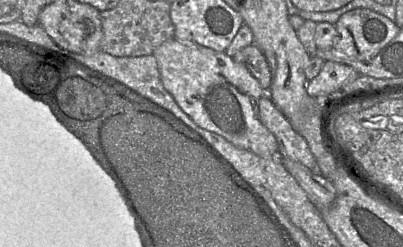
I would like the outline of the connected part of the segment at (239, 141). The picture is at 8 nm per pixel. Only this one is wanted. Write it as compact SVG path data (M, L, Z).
M176 38L162 43L152 55L158 63L164 87L197 125L262 158L279 157L275 136L258 117L259 99L267 92L243 64L224 52Z

